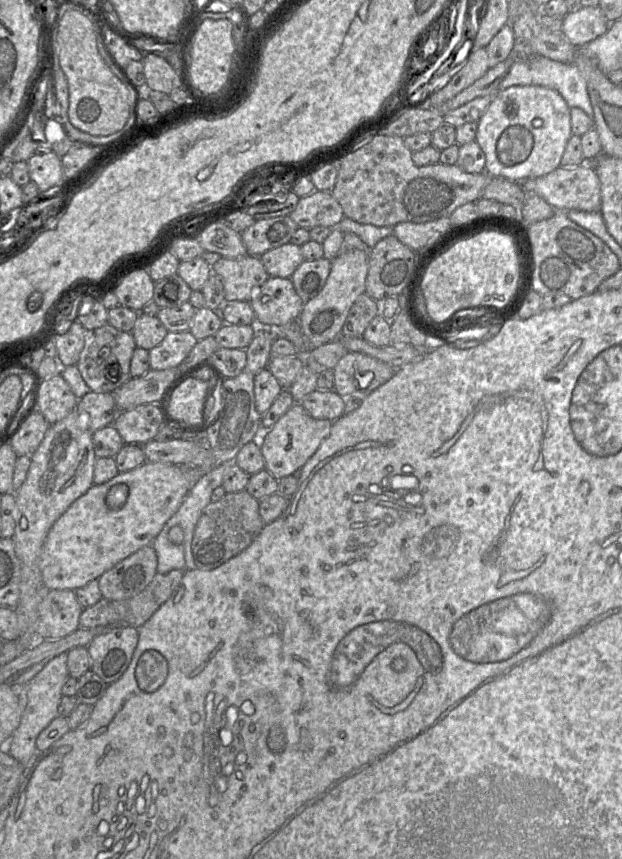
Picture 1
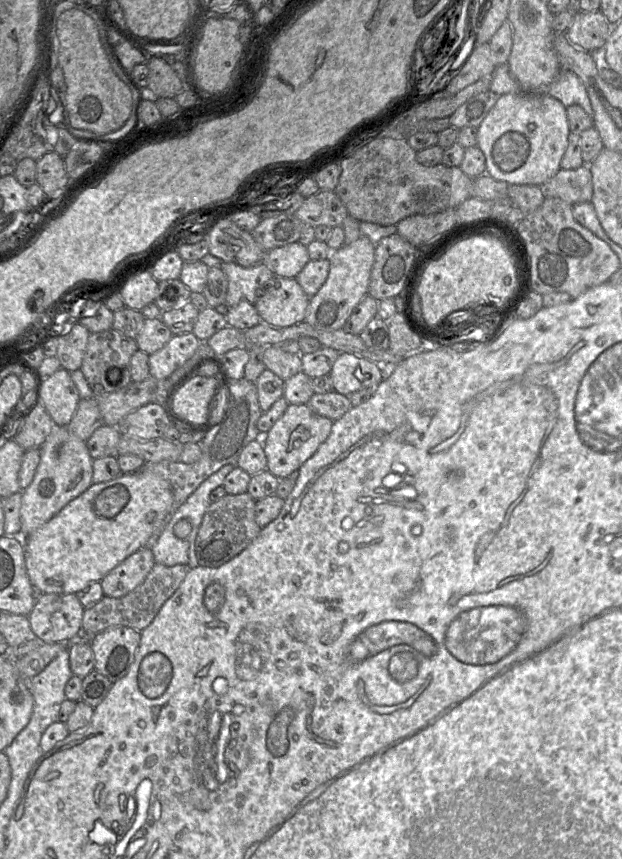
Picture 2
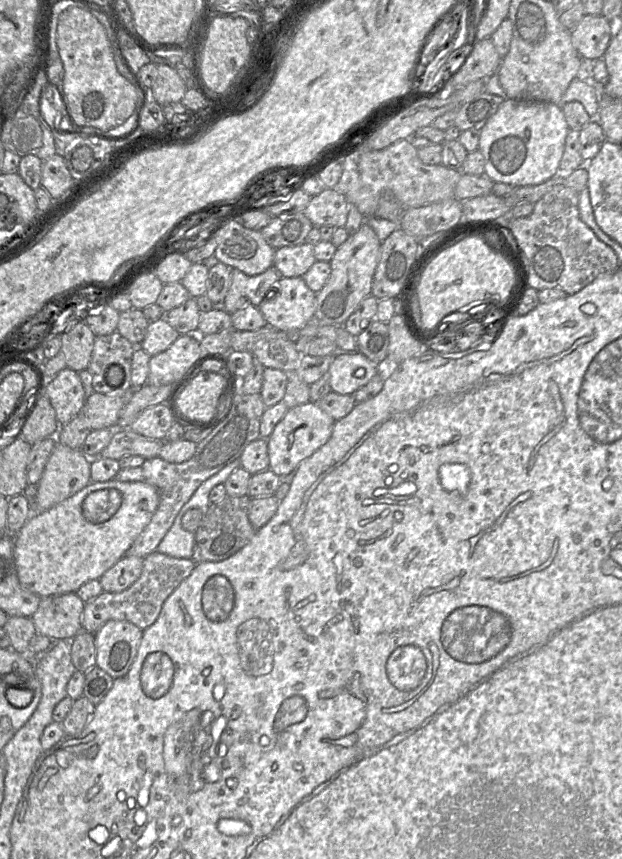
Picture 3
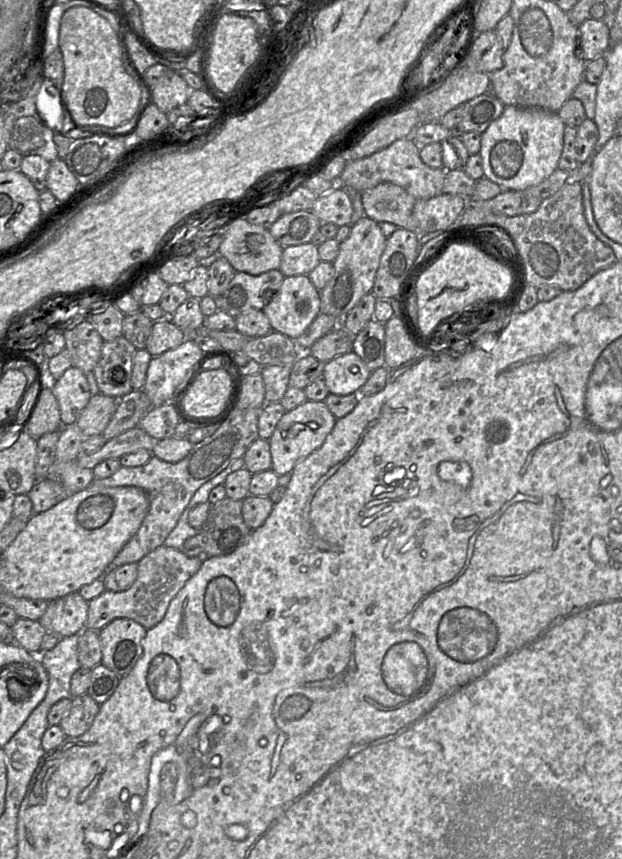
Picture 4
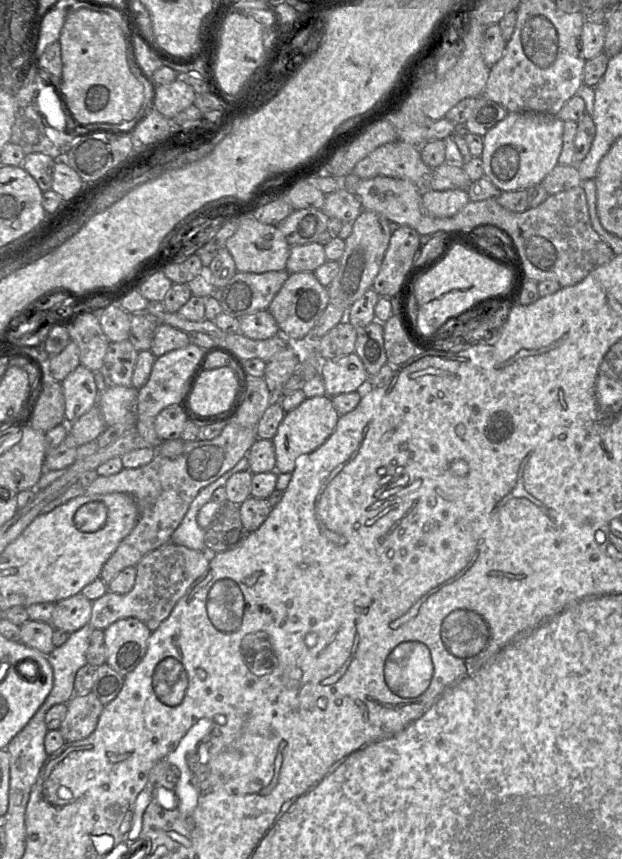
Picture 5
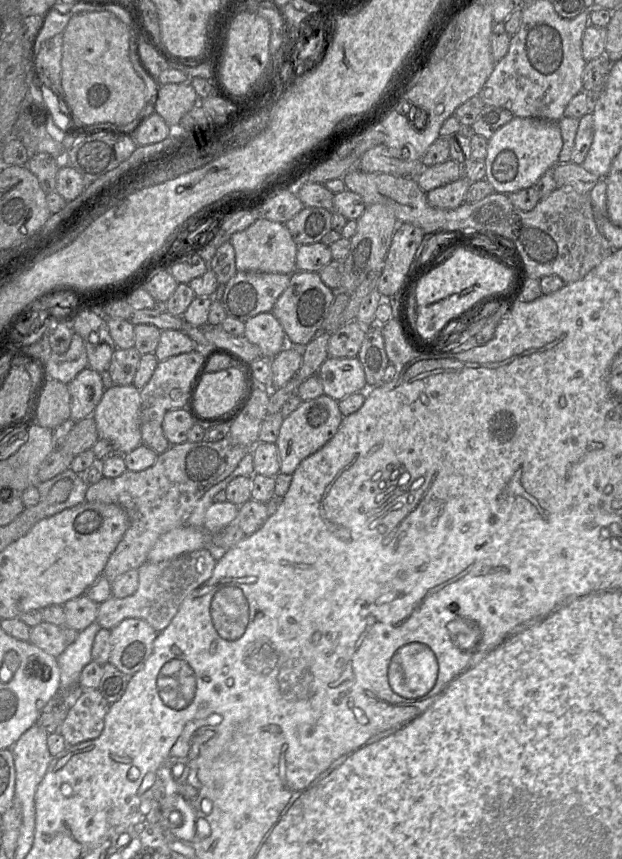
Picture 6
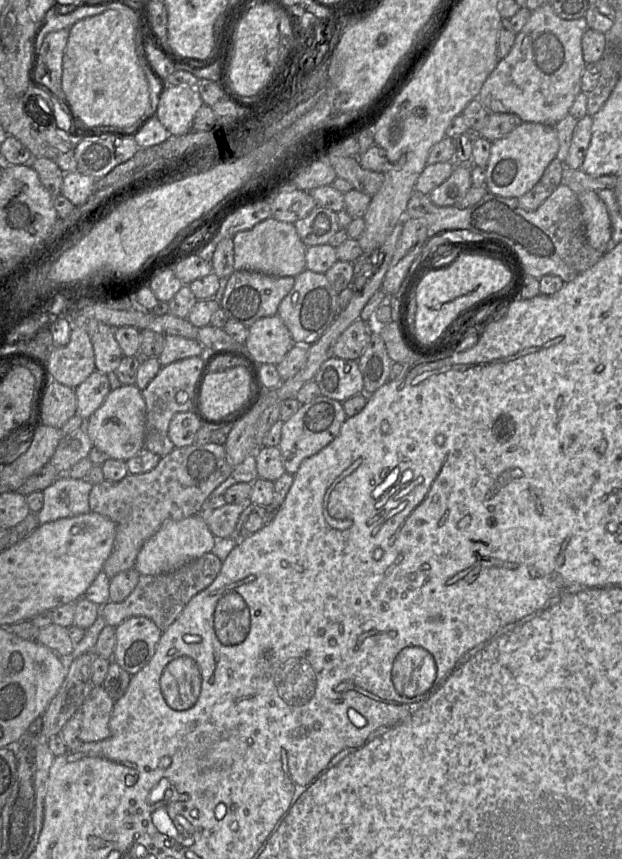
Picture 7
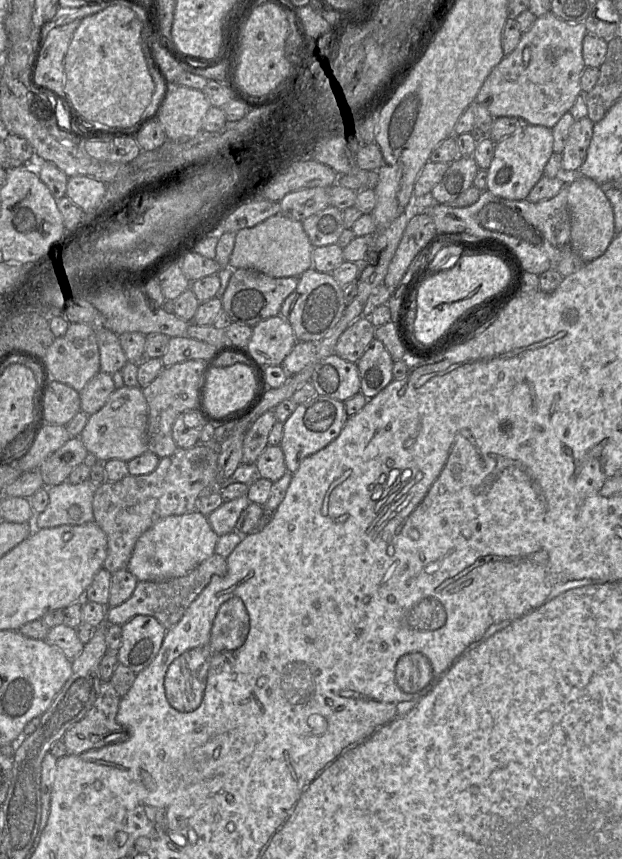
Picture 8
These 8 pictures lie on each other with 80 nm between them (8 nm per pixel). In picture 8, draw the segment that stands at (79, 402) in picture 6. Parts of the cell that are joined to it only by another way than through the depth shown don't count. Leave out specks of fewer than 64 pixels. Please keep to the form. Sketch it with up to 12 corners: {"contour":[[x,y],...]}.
{"contour":[[98,372],[79,392],[81,411],[96,413],[115,390]]}

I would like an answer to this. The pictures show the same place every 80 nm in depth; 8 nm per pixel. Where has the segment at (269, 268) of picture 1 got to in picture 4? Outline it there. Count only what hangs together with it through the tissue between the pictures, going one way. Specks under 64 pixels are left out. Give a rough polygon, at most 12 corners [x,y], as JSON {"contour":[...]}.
{"contour":[[313,243],[283,247],[285,277],[308,275],[321,259]]}

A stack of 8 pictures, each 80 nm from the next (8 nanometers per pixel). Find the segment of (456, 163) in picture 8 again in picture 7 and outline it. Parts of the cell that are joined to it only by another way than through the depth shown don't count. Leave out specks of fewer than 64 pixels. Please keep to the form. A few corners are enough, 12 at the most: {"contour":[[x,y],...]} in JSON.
{"contour":[[456,164],[428,194],[440,207],[459,205],[472,186],[472,164]]}

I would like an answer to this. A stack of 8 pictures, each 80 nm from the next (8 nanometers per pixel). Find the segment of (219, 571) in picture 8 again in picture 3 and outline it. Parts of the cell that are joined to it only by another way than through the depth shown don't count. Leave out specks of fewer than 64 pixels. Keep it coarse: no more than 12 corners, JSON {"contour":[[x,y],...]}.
{"contour":[[157,551],[120,593],[87,601],[82,631],[109,620],[145,630],[197,563]]}

